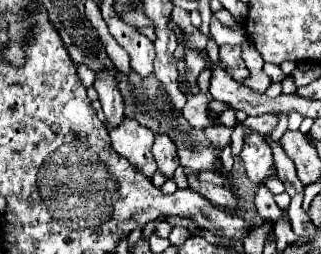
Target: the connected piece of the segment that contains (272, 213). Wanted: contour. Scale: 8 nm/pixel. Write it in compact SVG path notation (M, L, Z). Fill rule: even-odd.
M267 186L257 188L257 192L255 192L255 208L257 208L259 216L265 218L265 220L275 222L275 220L279 220L283 216L283 210L275 204L273 194L271 194L271 190Z

